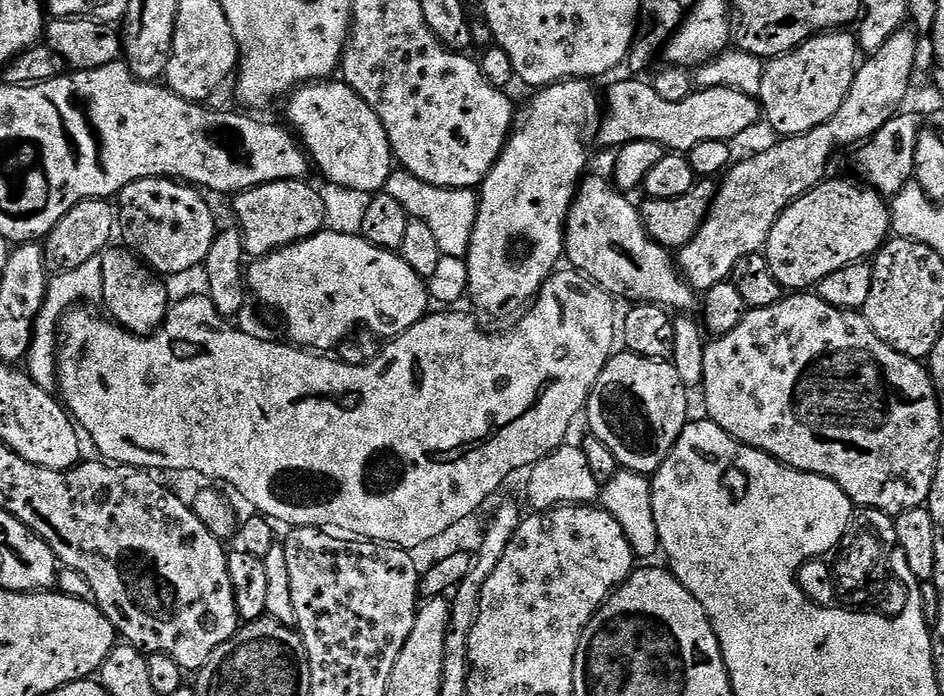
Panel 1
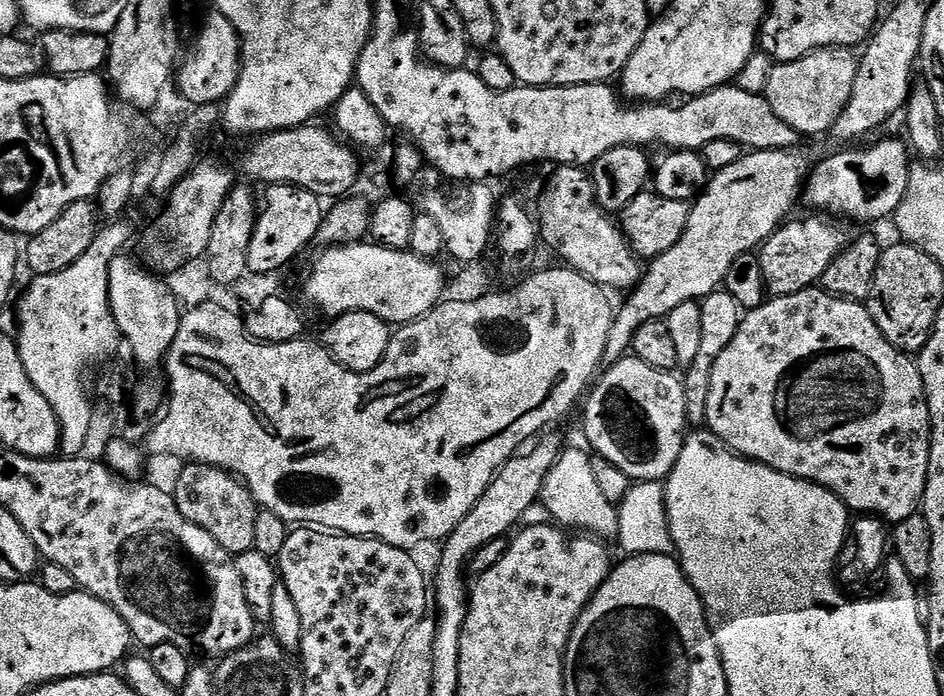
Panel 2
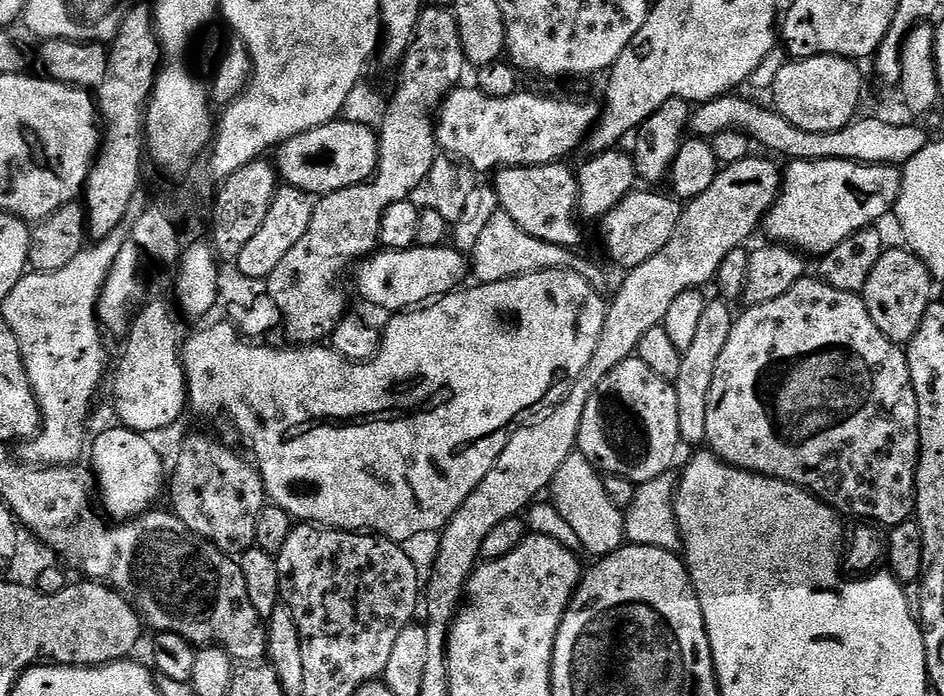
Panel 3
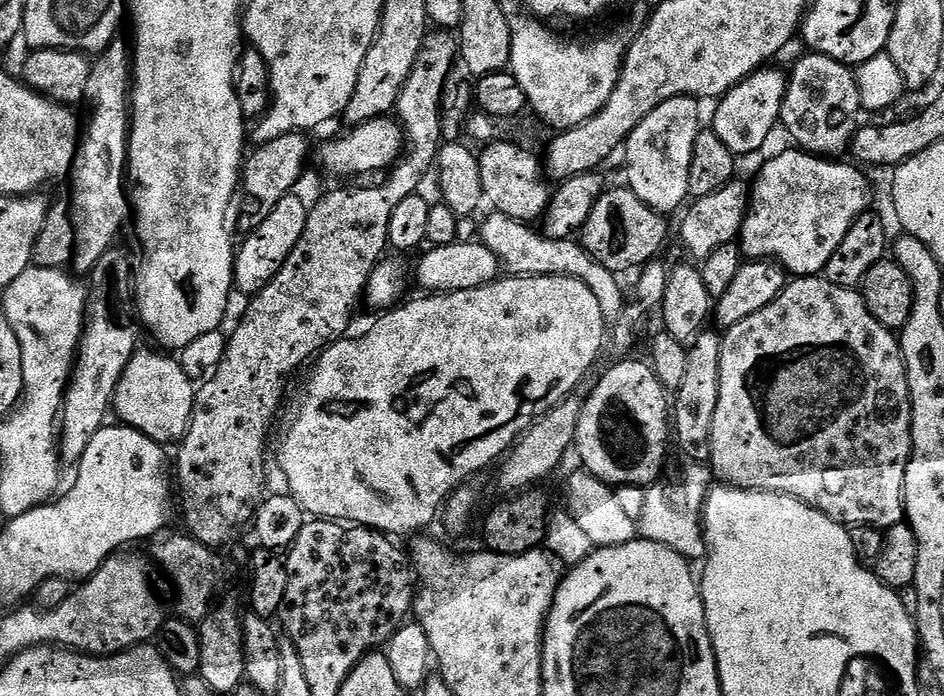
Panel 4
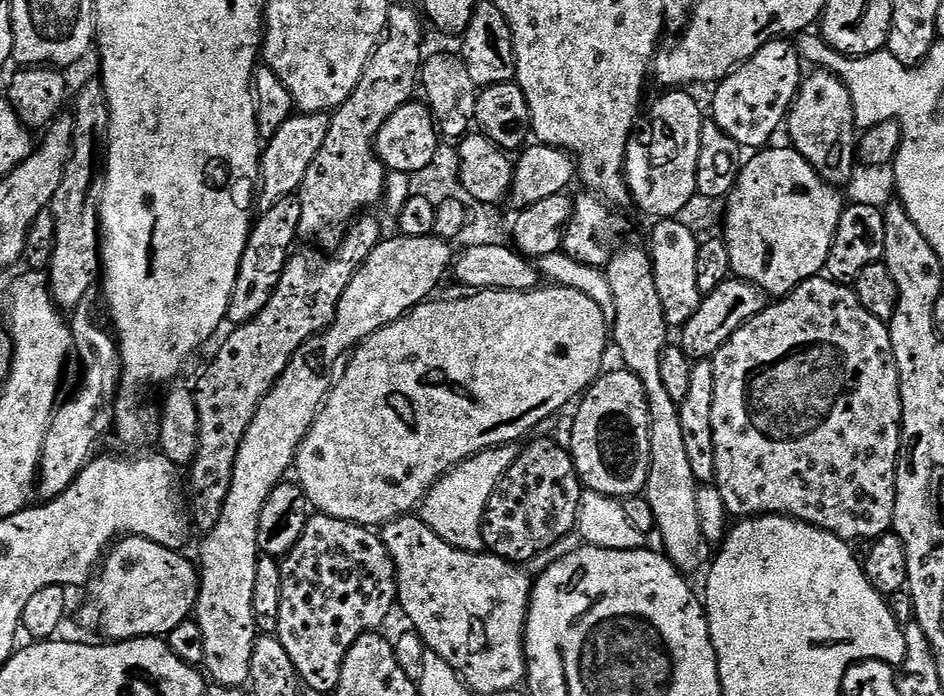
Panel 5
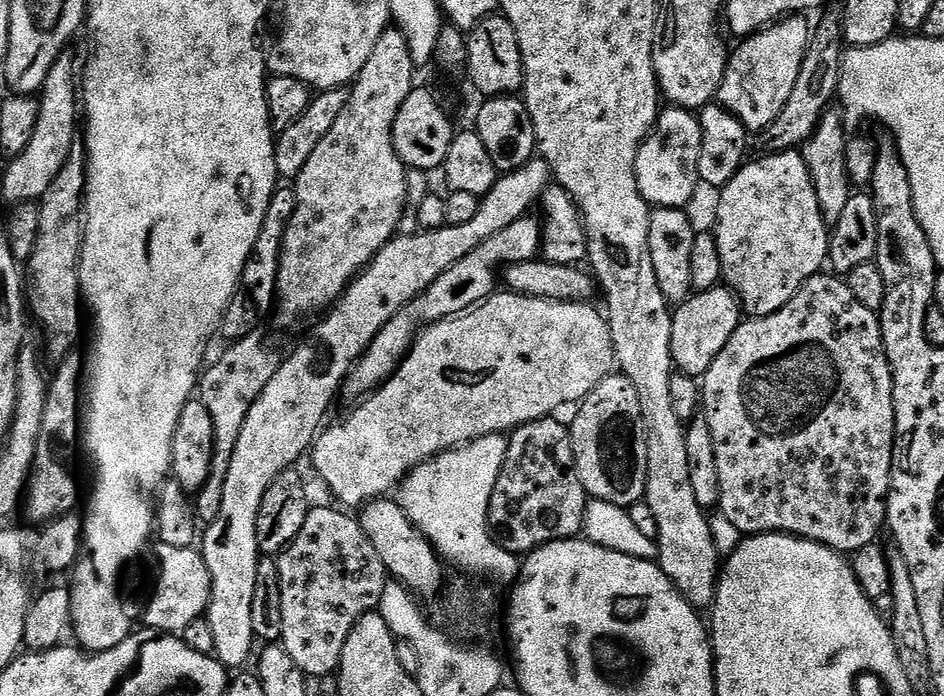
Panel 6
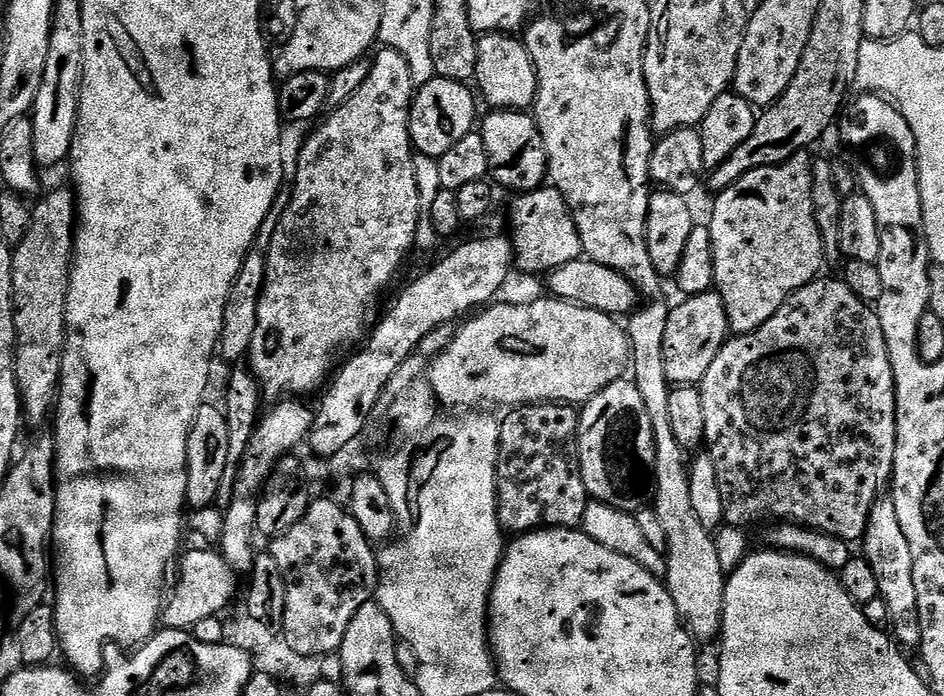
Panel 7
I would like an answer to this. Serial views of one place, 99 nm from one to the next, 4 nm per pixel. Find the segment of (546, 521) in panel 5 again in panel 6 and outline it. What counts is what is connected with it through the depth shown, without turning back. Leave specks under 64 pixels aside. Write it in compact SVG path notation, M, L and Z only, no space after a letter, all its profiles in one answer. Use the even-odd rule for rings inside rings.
M560 418L531 420L521 428L513 428L508 436L508 449L502 470L498 474L498 482L494 486L494 494L488 507L488 533L506 550L517 558L527 557L529 552L538 550L555 540L570 540L579 537L584 531L584 515L590 499L582 486L582 478L578 478L572 433L569 425Z

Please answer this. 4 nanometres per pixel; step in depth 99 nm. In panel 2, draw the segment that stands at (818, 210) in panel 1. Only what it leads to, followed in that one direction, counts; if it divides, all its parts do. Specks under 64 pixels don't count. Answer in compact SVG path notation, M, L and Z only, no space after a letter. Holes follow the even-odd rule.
M824 214L808 215L812 216L806 217L805 220L789 219L777 228L759 249L764 286L772 296L789 296L813 287L826 270L826 266L834 262L834 258L846 243L846 235L844 236L843 230L836 225L839 223L833 222Z

